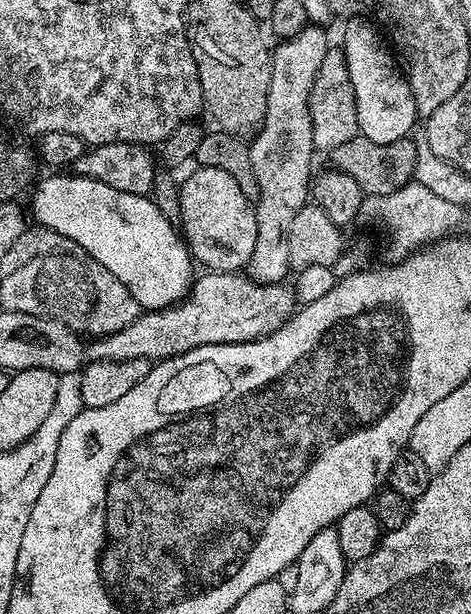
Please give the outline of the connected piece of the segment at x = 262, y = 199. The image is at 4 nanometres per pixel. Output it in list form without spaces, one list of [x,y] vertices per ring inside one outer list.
[[[309,24],[297,36],[282,39],[271,52],[271,79],[269,80],[269,100],[265,104],[265,120],[263,128],[250,139],[251,159],[253,160],[253,176],[257,176],[259,196],[254,203],[257,216],[257,244],[253,248],[253,256],[247,261],[246,273],[255,282],[282,283],[291,270],[289,260],[289,227],[293,224],[293,216],[302,206],[308,205],[309,187],[313,181],[311,161],[317,157],[313,144],[313,120],[309,116],[309,96],[313,92],[313,80],[317,80],[317,68],[321,68],[321,60],[325,60],[325,52],[329,49],[327,34],[322,25]]]

